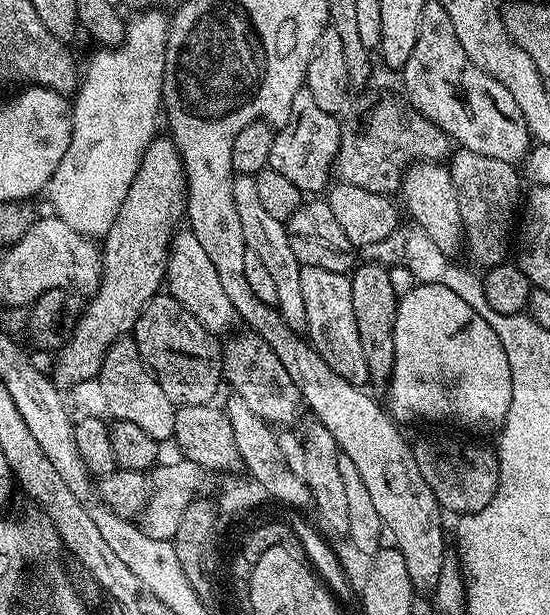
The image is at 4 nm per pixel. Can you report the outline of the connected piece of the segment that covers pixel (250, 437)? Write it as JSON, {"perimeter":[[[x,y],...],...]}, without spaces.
{"perimeter":[[[233,395],[227,396],[224,408],[228,415],[228,423],[232,423],[232,436],[236,439],[236,448],[240,450],[240,459],[245,472],[268,491],[268,495],[277,502],[279,506],[293,507],[302,511],[305,505],[311,504],[310,488],[306,486],[305,480],[288,463],[284,463],[284,455],[280,451],[278,433],[272,428],[269,421],[260,419],[252,411],[248,411],[248,403],[244,399]]]}

